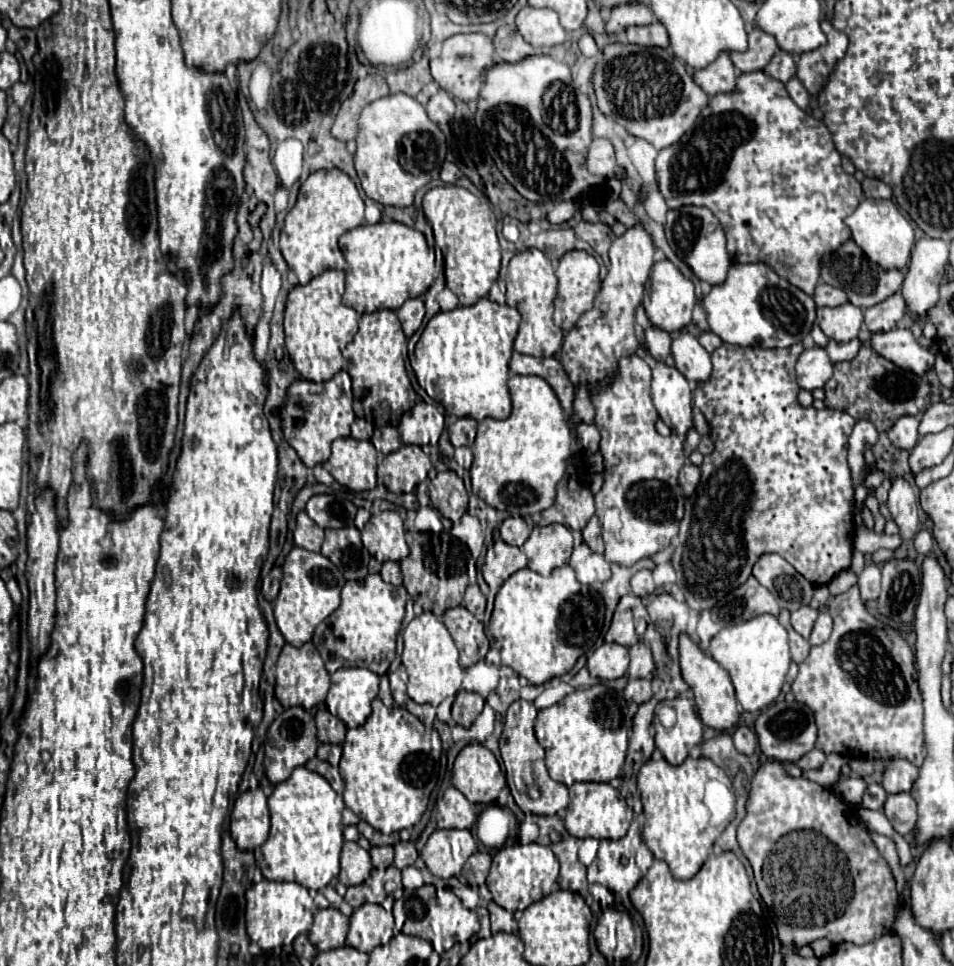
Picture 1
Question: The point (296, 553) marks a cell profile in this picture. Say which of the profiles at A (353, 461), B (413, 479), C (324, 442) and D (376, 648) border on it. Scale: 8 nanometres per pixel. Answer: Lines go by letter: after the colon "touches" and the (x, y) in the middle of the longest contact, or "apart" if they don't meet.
A: apart
B: apart
C: apart
D: touches (330, 613)

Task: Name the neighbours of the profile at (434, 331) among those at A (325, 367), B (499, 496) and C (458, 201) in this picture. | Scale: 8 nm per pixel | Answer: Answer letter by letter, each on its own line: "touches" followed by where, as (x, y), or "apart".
A: apart
B: touches (511, 405)
C: touches (475, 302)

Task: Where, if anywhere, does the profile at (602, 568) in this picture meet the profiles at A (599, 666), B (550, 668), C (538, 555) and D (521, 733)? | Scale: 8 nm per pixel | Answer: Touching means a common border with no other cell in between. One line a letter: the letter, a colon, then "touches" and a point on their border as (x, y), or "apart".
A: apart
B: touches (576, 575)
C: touches (570, 555)
D: apart

